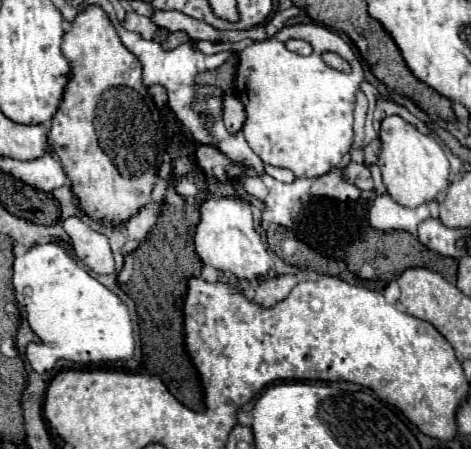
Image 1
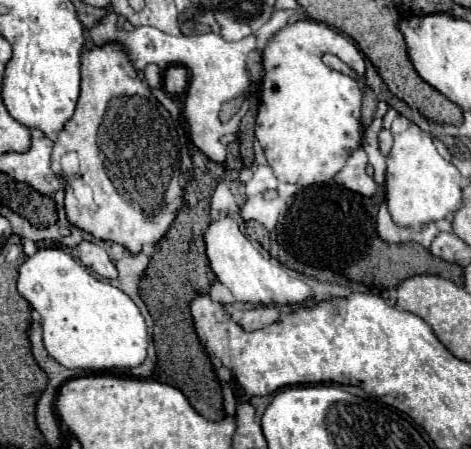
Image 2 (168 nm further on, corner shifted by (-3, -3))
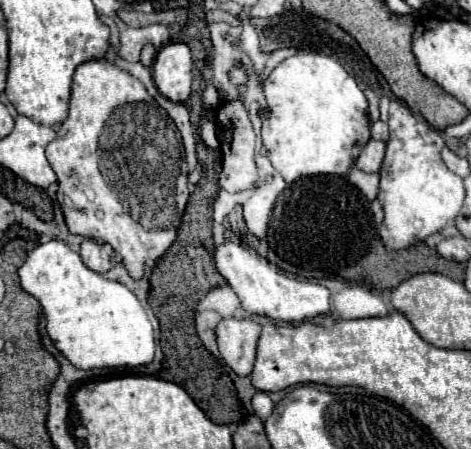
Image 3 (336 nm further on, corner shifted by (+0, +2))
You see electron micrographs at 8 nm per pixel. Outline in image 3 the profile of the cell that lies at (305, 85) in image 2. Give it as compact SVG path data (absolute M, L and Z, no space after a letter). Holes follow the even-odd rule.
M294 55L284 59L268 75L264 93L270 115L262 125L262 141L268 159L286 183L308 175L350 173L362 147L370 141L368 101L334 57Z

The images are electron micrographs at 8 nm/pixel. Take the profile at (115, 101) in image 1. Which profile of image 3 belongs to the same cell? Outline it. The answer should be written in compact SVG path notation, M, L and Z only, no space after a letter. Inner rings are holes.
M106 59L78 65L68 119L60 125L56 139L46 147L46 157L58 175L58 203L70 233L112 245L130 277L140 279L146 263L162 259L174 243L190 197L188 163L182 149L182 137L174 121L158 107L138 79Z

